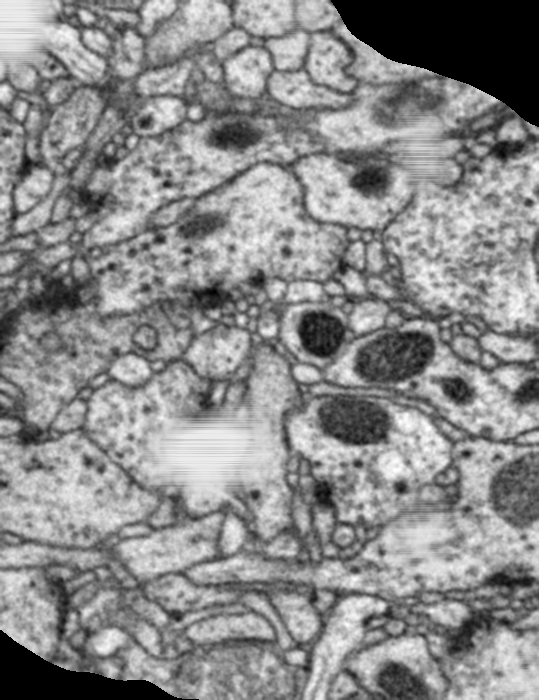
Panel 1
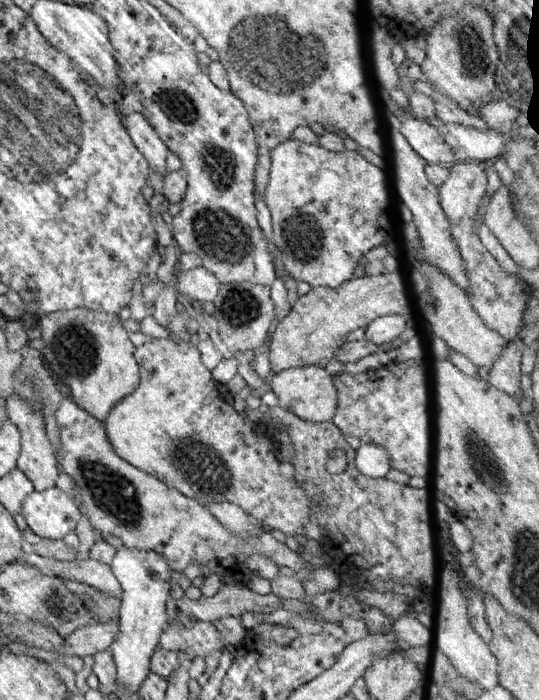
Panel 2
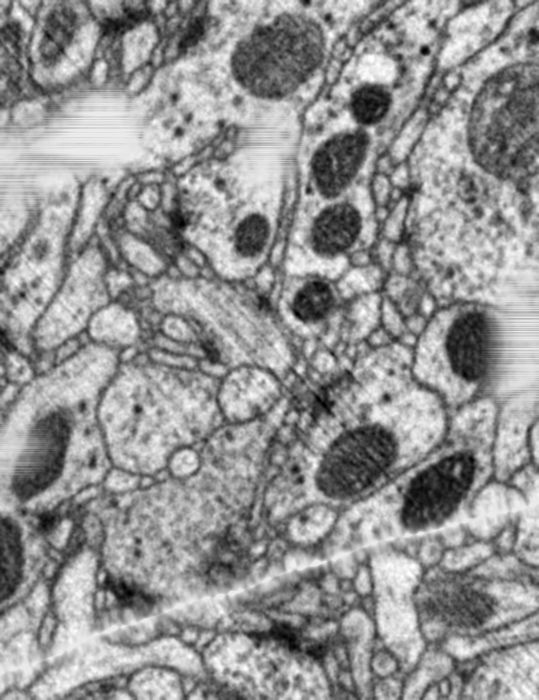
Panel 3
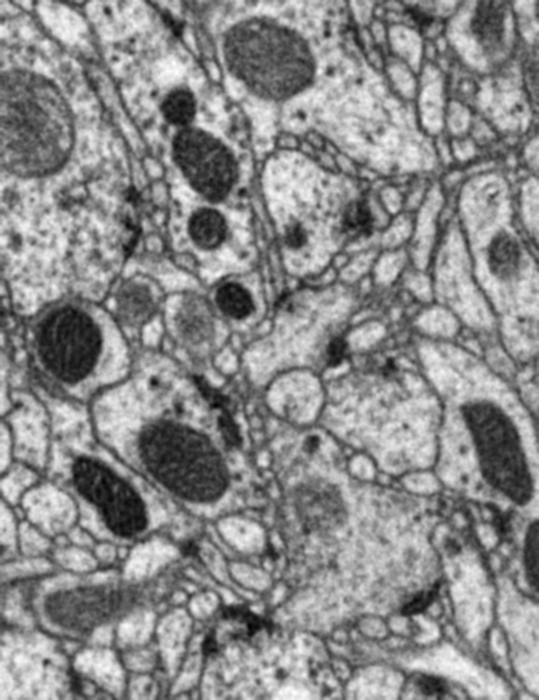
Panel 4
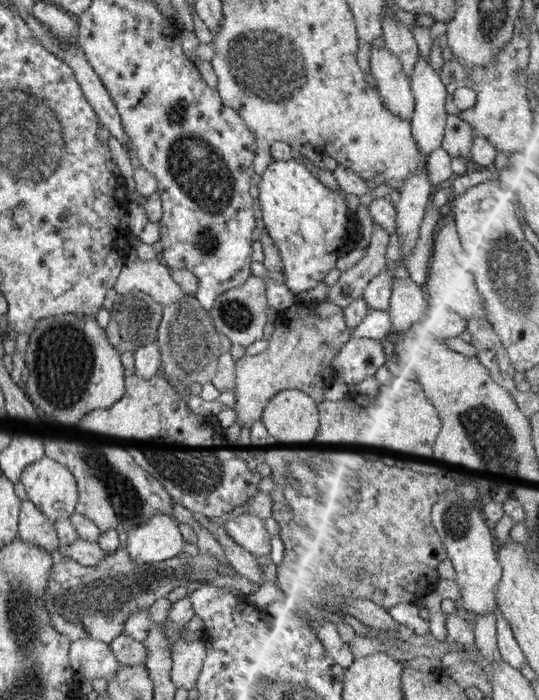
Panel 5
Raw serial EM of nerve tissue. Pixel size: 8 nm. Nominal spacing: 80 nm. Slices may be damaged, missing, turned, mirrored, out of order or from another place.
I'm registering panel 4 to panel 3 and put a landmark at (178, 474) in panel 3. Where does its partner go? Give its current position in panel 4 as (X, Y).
(366, 476)

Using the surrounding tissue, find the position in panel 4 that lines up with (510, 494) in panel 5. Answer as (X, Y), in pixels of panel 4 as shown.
(506, 515)

